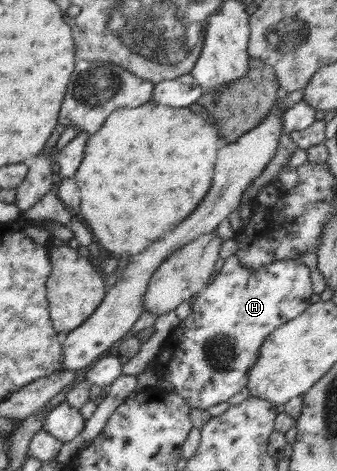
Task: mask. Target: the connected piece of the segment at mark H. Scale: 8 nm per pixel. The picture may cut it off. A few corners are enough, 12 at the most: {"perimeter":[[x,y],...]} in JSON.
{"perimeter":[[236,254],[156,357],[208,410],[247,386],[260,346],[308,308],[308,266]]}

